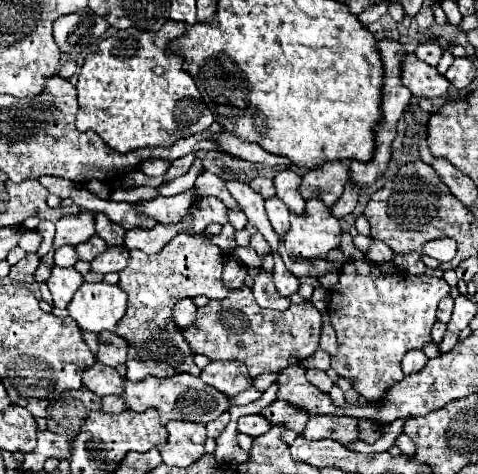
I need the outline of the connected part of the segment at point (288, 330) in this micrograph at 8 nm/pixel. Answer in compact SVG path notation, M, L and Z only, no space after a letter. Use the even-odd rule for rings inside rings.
M247 286L233 290L231 296L223 298L223 300L209 300L207 306L201 306L197 310L197 320L193 322L193 326L183 330L183 336L189 342L193 354L203 354L209 360L245 362L251 378L255 378L257 374L263 374L263 372L281 372L287 366L299 364L301 360L313 356L313 352L319 346L319 334L321 334L321 312L313 304L311 306L291 304L291 308L287 312L265 310L255 302L255 298Z

